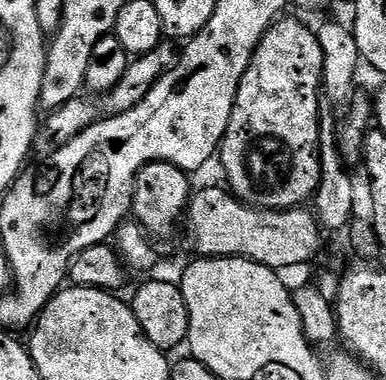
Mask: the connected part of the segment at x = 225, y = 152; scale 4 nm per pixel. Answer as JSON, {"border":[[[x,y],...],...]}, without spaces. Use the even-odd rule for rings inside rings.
{"border":[[[278,19],[277,23],[272,24],[263,34],[263,38],[259,42],[257,49],[253,51],[253,57],[243,74],[241,85],[237,91],[235,106],[231,114],[231,122],[227,126],[225,137],[221,139],[221,147],[219,149],[221,168],[225,171],[226,178],[229,179],[229,184],[227,183],[228,191],[232,192],[237,199],[251,205],[253,208],[295,208],[304,205],[306,202],[314,199],[321,182],[321,159],[318,156],[318,148],[320,146],[319,98],[317,95],[323,88],[323,52],[320,50],[316,31],[312,27],[310,29],[304,28],[297,20],[285,19]]]}

